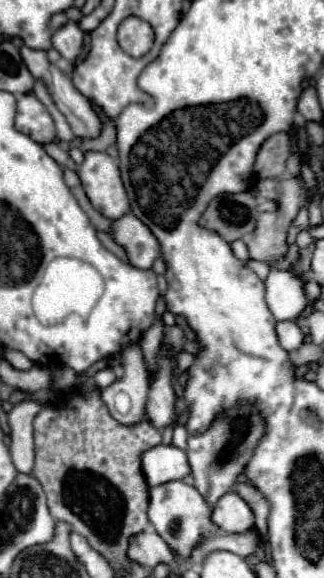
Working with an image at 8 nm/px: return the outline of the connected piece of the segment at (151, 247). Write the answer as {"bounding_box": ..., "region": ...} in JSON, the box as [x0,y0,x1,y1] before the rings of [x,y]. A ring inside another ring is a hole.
{"bounding_box":[112,213,160,269],"region":[[[132,213],[114,221],[112,229],[114,229],[112,239],[126,249],[132,267],[150,269],[152,263],[160,257],[160,245],[156,237],[152,237],[150,229],[142,221],[136,221]]]}

